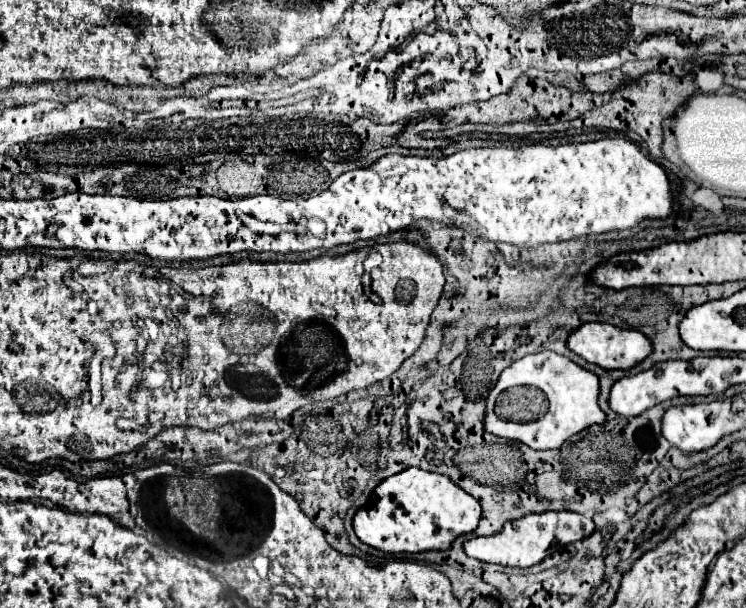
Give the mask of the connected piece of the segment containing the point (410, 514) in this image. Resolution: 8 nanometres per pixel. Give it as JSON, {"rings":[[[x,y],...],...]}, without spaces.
{"rings":[[[408,468],[376,486],[370,502],[354,516],[354,532],[364,544],[376,550],[414,554],[426,550],[450,550],[458,536],[474,532],[480,518],[482,508],[476,498],[454,484],[448,476]]]}

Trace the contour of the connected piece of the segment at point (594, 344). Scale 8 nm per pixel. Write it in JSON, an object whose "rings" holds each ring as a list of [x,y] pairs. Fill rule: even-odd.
{"rings":[[[602,322],[582,324],[578,330],[574,330],[572,336],[568,338],[568,348],[572,352],[576,352],[578,356],[582,356],[586,362],[602,366],[606,370],[612,370],[612,368],[628,370],[628,368],[636,366],[638,362],[642,362],[652,352],[652,346],[650,346],[650,340],[646,340],[646,334],[642,334],[638,330],[618,328],[612,324],[602,324]]]}

